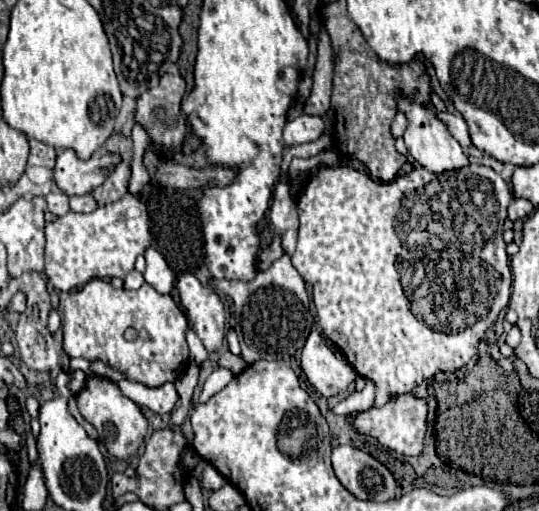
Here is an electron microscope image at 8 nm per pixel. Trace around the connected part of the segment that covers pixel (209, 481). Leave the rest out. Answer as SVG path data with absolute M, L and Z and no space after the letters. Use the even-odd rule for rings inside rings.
M208 465L208 467L202 471L202 475L200 475L200 483L202 483L204 489L214 491L214 489L220 489L220 487L226 483L226 479L224 479L212 465Z

